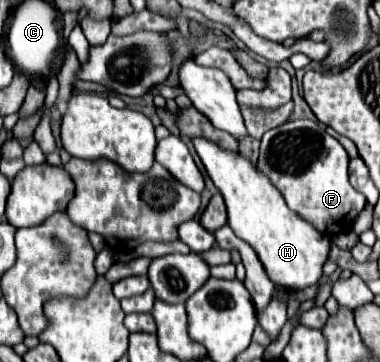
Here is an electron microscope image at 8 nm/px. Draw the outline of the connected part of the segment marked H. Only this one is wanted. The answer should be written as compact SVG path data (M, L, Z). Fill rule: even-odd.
M204 136L192 138L192 144L214 186L224 196L228 208L228 226L236 232L236 236L244 238L256 250L272 282L276 286L288 286L294 290L316 284L322 276L322 264L328 258L330 238L320 234L304 218L300 218L300 214L290 210L280 190L248 156L226 150Z

